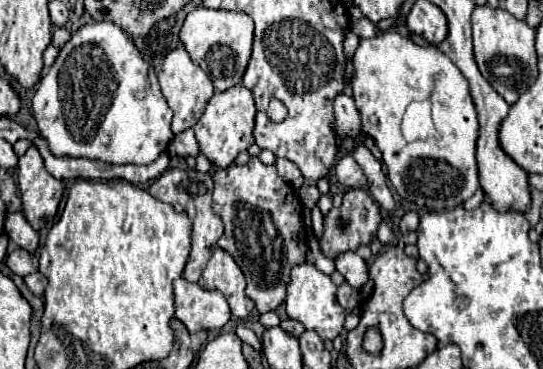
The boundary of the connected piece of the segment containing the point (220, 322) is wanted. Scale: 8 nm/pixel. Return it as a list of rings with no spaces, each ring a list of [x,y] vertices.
[[[183,277],[175,283],[175,317],[189,329],[189,333],[217,331],[231,319],[227,299],[219,291],[201,289]]]

